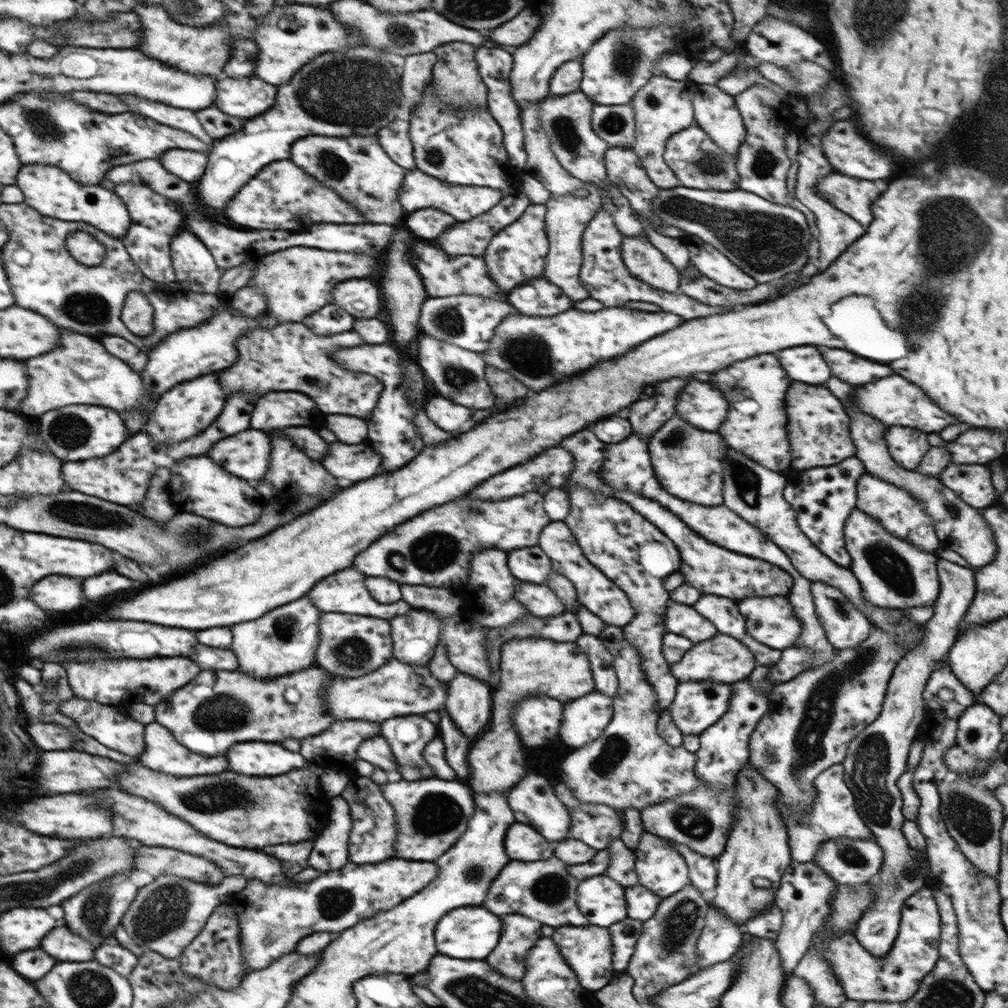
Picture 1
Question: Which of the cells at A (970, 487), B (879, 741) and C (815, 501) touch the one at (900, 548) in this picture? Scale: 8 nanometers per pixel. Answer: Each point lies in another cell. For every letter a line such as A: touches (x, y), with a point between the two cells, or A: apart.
A: apart
B: touches (938, 580)
C: touches (844, 538)

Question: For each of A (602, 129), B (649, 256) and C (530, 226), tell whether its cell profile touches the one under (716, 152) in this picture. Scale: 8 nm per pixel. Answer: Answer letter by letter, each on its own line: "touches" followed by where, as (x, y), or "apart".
A: apart
B: apart
C: apart

